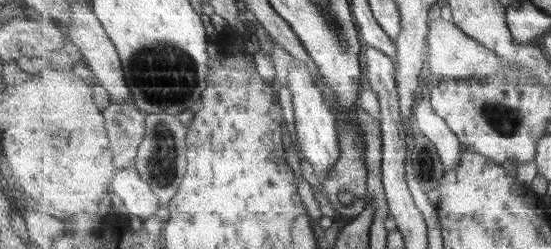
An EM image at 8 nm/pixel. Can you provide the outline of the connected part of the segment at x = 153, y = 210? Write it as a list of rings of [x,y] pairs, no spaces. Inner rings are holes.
[[[134,165],[117,169],[110,188],[114,202],[127,214],[146,219],[154,217],[162,206],[159,196]]]

